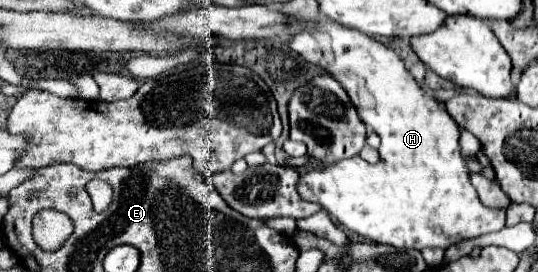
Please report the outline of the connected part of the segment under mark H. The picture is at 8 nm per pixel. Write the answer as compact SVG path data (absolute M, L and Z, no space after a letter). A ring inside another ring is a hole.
M326 17L304 23L304 27L292 35L286 45L302 55L304 61L322 67L336 81L340 81L344 91L348 91L348 97L352 99L362 123L370 127L382 141L377 165L366 163L356 155L331 164L328 168L311 168L300 174L297 191L300 191L303 200L318 203L360 237L418 251L426 247L446 249L452 243L474 239L506 227L506 211L484 207L470 183L470 173L460 153L460 129L456 121L434 95L424 93L424 89L404 67L404 61L390 47L378 43L362 31L354 31L352 27L344 27L342 23Z

